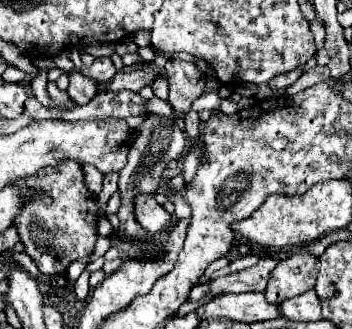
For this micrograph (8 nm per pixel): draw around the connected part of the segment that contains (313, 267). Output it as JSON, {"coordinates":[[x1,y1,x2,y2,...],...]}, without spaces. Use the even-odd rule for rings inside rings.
{"coordinates":[[294,254,286,260,280,260,270,274,264,296,268,302,284,302,306,290,314,288,316,276,320,270,320,262,312,254]]}

